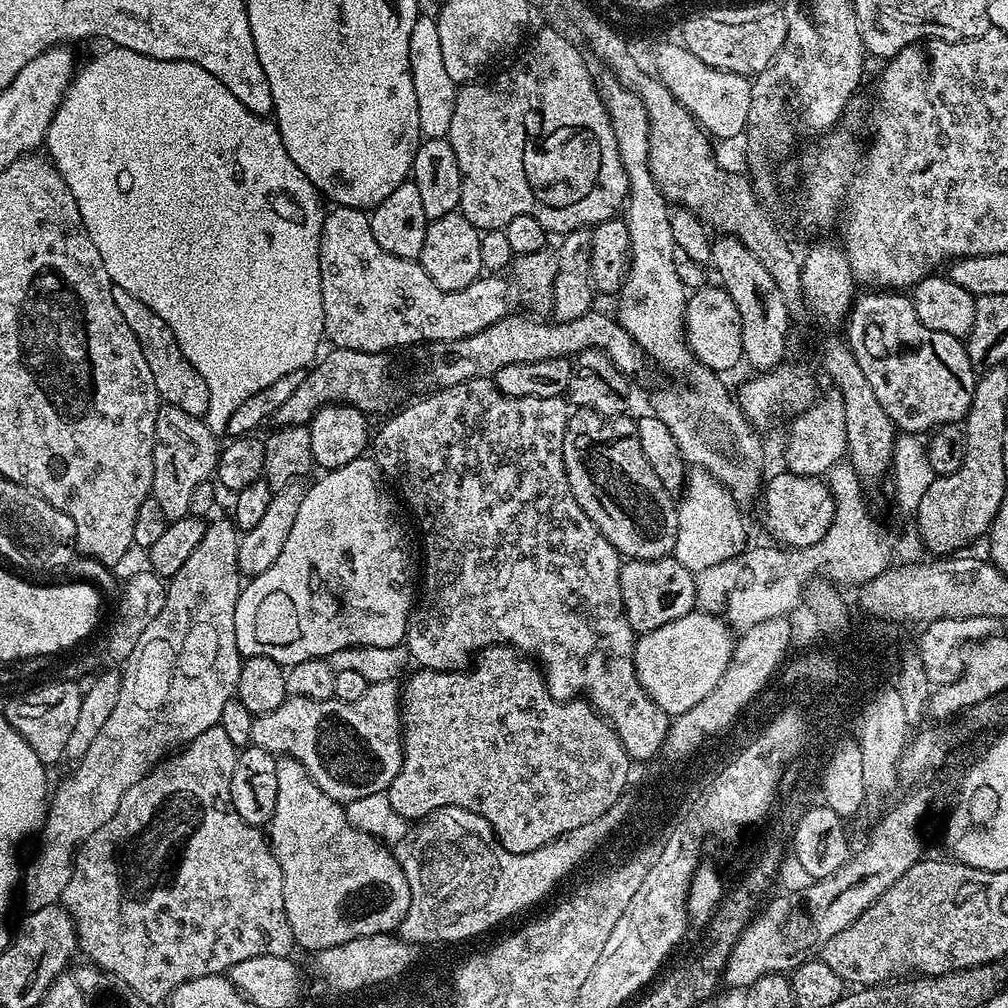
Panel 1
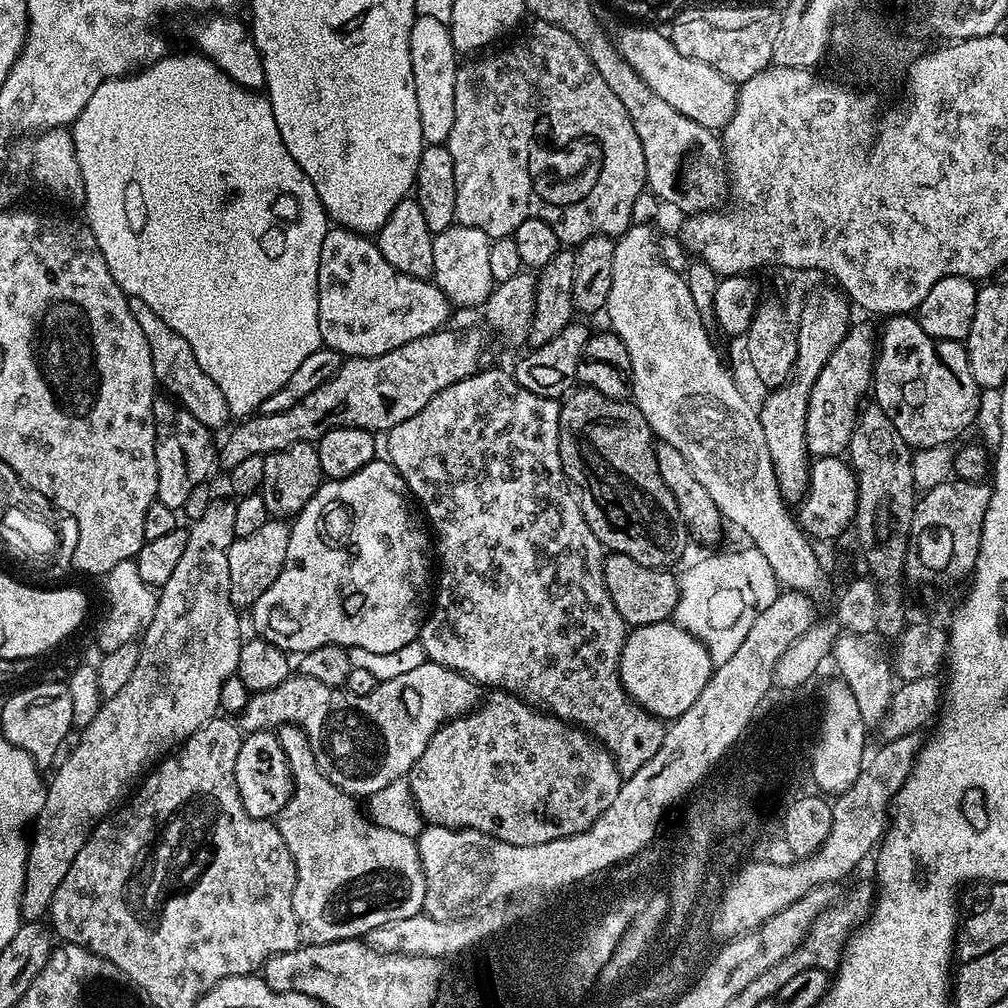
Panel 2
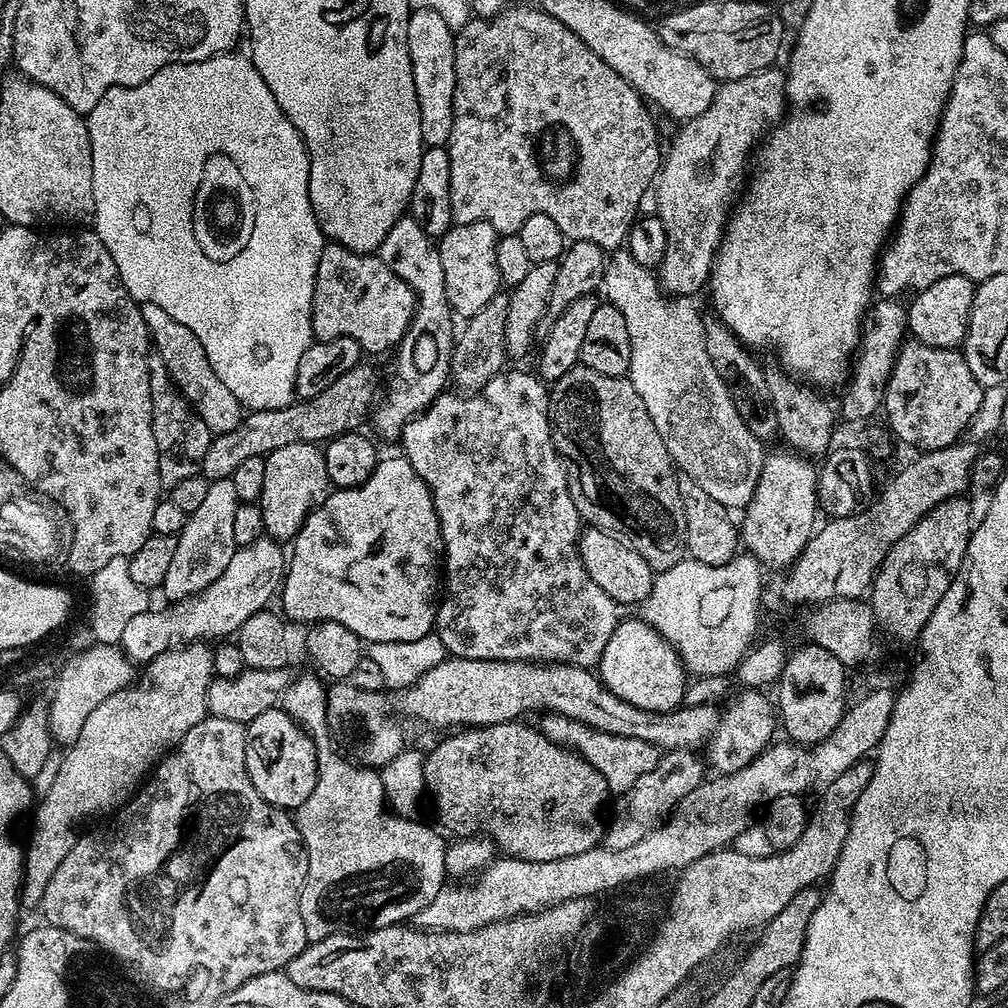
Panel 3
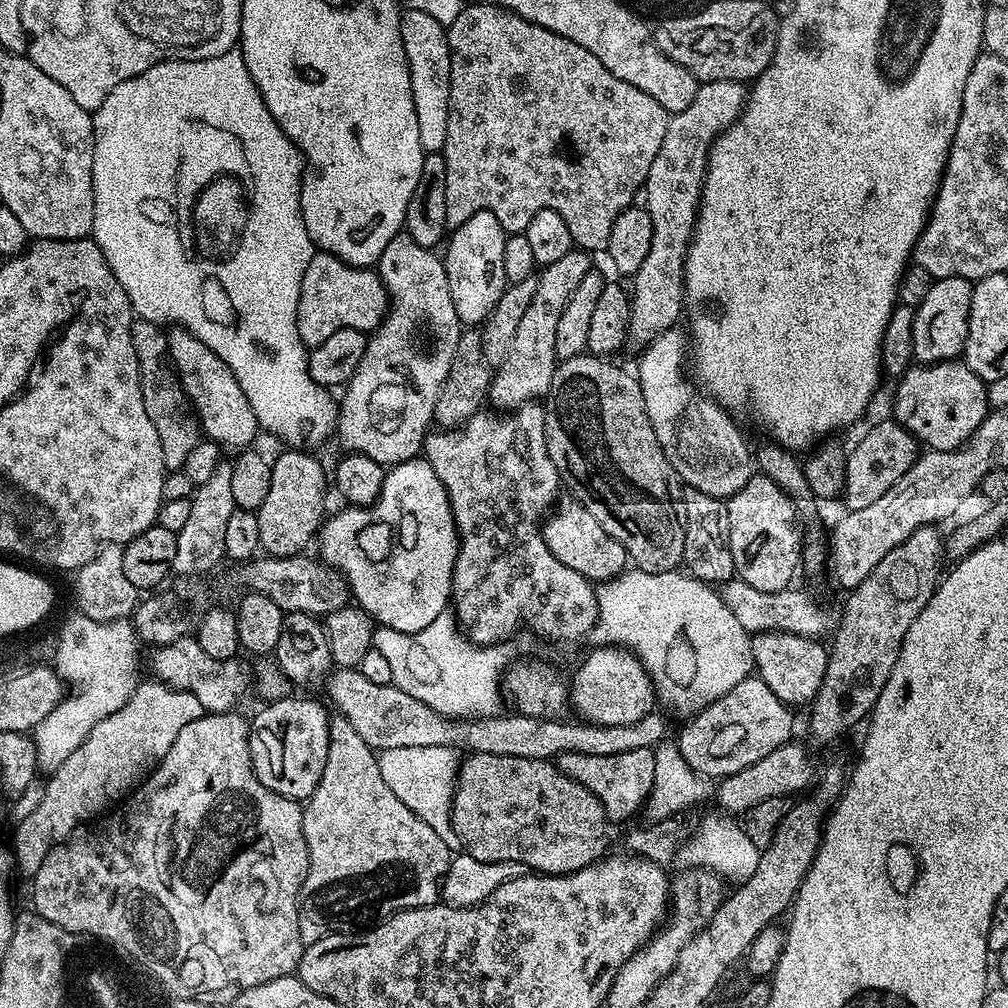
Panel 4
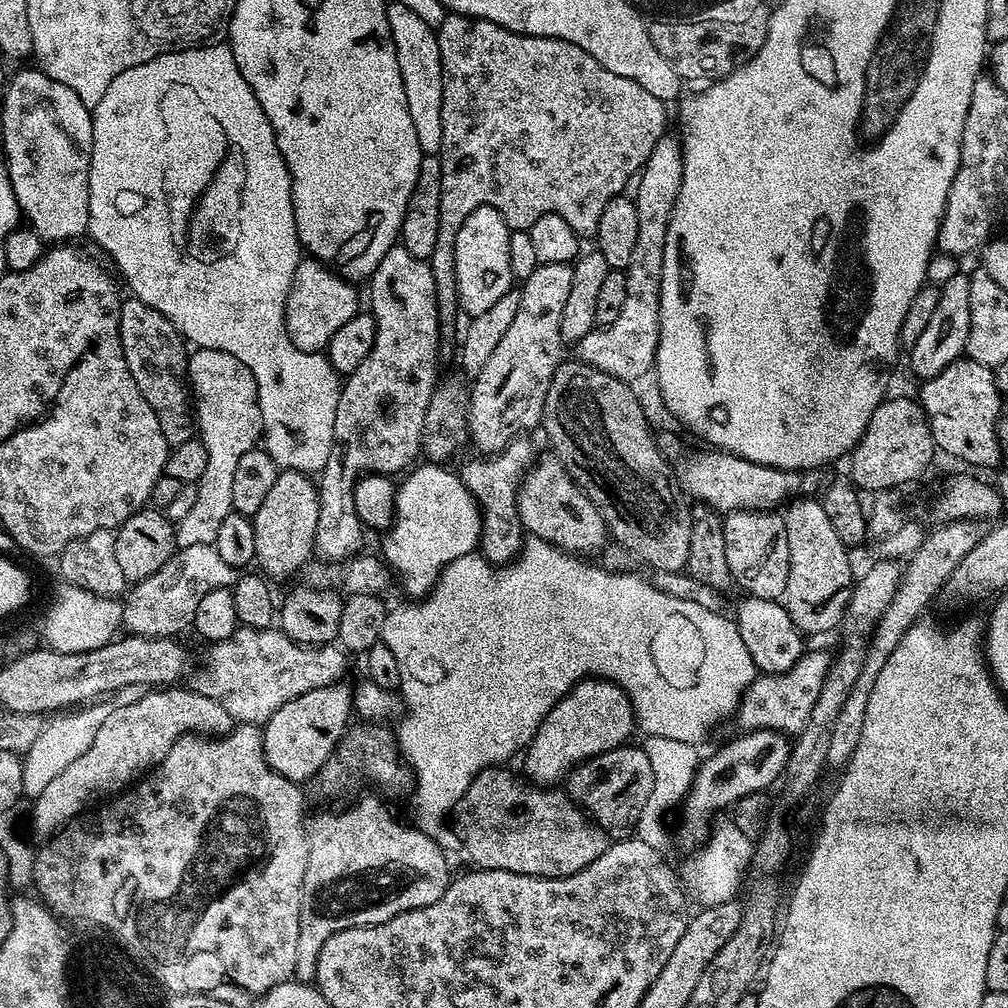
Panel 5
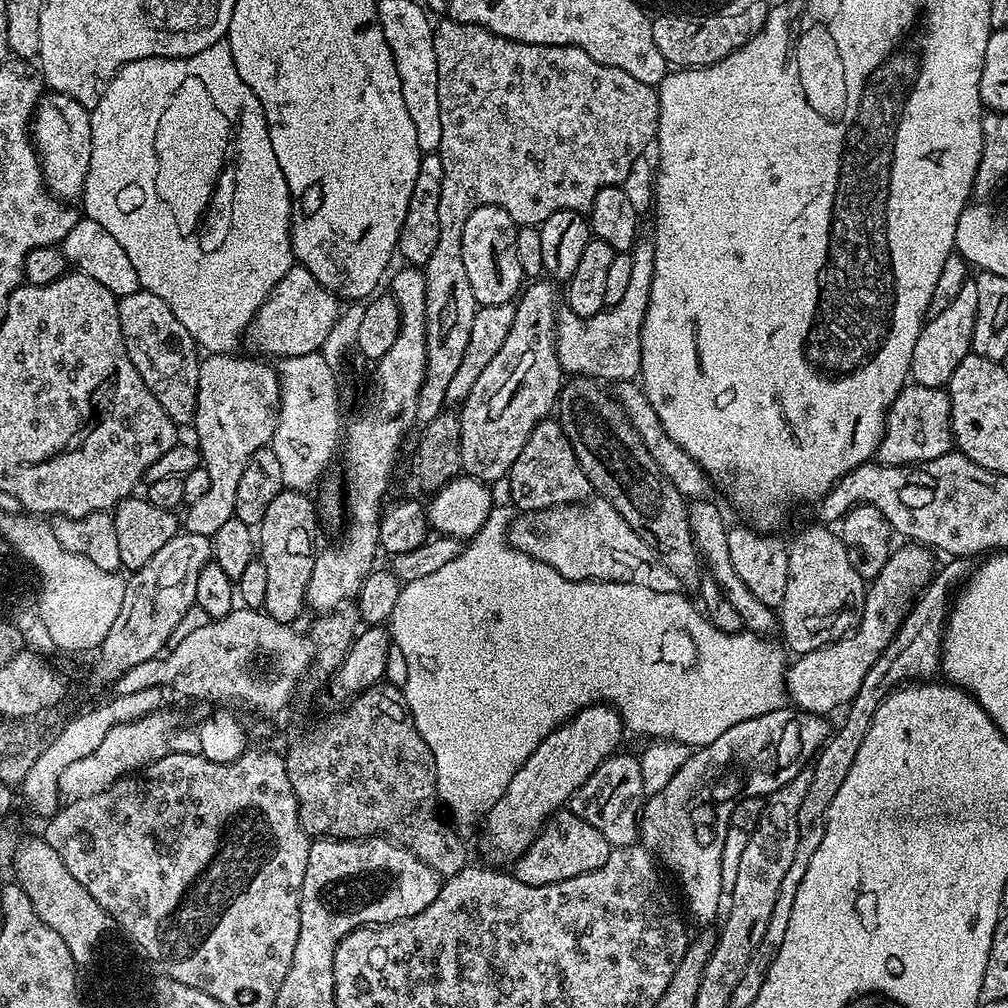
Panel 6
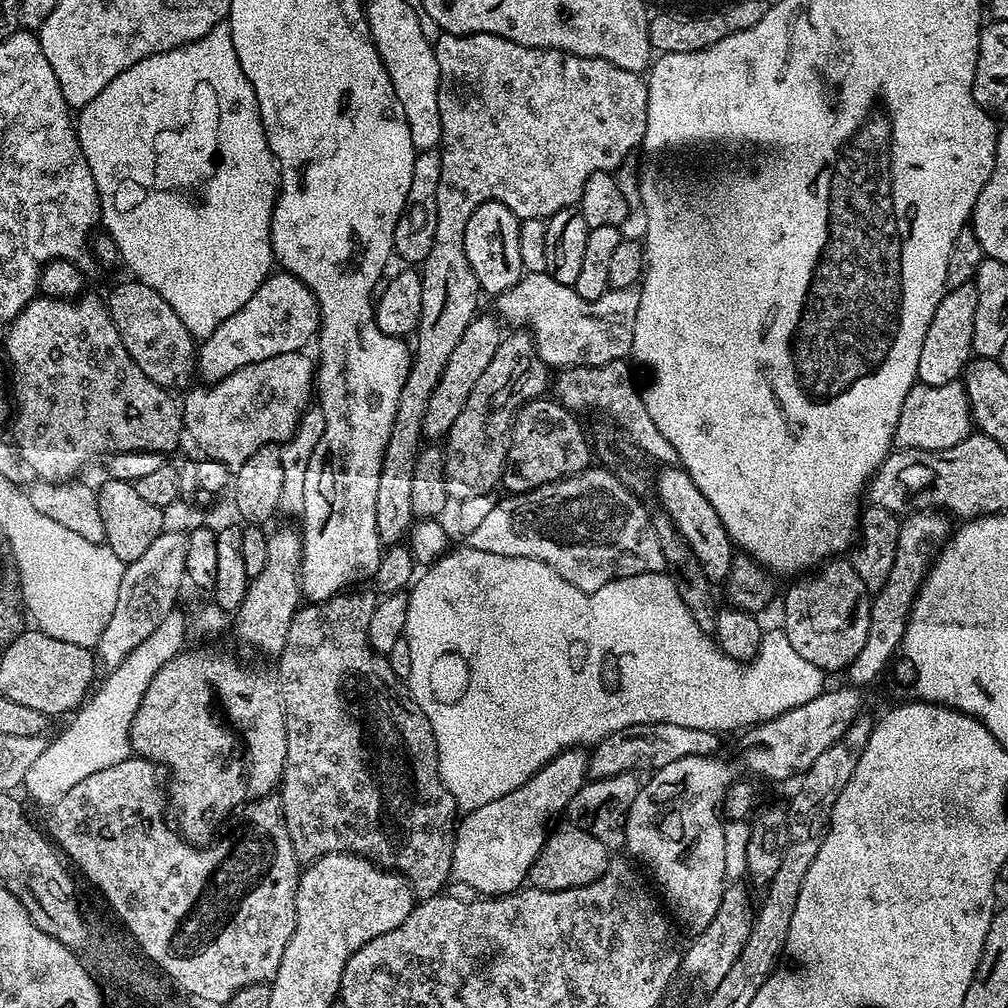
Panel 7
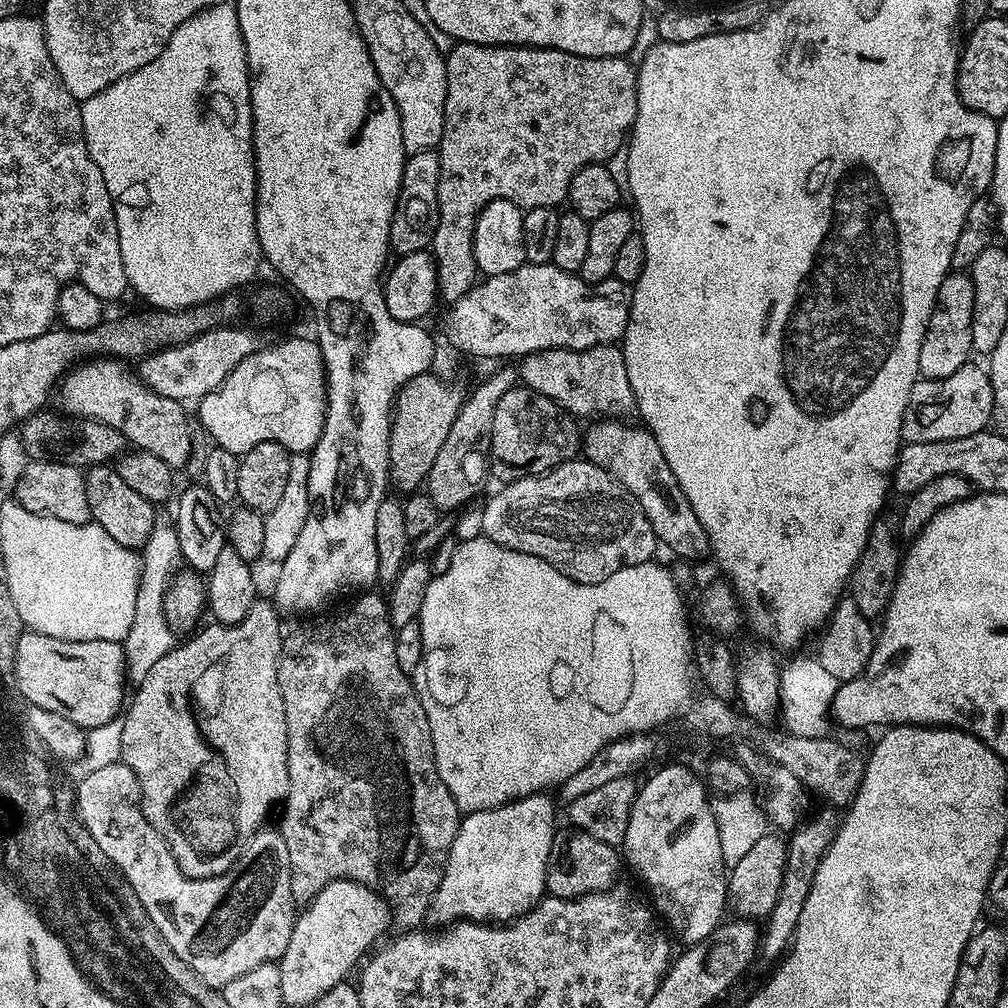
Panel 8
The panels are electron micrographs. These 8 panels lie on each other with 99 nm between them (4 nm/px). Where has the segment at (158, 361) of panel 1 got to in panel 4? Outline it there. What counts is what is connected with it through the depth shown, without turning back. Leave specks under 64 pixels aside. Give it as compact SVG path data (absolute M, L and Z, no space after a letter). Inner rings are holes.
M172 326L167 329L168 359L174 362L174 371L180 381L180 387L188 395L196 414L200 418L203 435L219 444L221 449L236 448L244 450L258 433L256 415L250 410L250 402L246 394L242 394L242 386L234 378L234 374L214 350L194 338L185 328Z

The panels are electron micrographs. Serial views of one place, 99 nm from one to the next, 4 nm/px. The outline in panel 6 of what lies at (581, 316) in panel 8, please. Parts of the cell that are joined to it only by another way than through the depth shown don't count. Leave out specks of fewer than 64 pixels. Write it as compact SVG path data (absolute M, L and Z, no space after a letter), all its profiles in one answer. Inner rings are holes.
M641 239L632 252L634 275L630 278L630 286L626 294L622 294L622 302L605 307L603 312L594 314L585 320L578 314L567 310L556 317L556 353L561 369L568 374L591 376L601 382L617 380L636 380L640 375L640 339L642 338L642 322L646 318L646 306L650 302L650 282L654 282L654 239Z

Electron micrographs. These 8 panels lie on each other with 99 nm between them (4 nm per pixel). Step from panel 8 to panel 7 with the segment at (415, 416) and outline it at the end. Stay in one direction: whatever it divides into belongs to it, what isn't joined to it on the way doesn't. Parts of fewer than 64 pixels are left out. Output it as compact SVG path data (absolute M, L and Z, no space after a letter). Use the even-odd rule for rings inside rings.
M478 314L472 319L470 326L462 330L462 339L458 346L454 346L450 362L446 362L446 370L442 370L442 378L438 378L438 386L434 386L430 402L426 402L426 414L422 414L421 426L425 441L436 442L447 437L450 426L454 426L454 418L462 414L462 406L466 406L466 398L470 398L470 390L474 390L478 378L482 378L486 366L490 366L490 358L494 358L498 350L502 339L500 328L502 329L501 321L495 315Z

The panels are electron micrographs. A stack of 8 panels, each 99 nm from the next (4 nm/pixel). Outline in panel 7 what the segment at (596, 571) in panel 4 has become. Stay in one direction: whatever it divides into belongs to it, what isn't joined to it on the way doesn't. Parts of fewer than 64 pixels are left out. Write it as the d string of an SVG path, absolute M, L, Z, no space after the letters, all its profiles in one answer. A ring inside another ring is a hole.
M552 398L531 400L530 403L522 405L512 422L508 445L508 463L504 466L502 477L503 487L508 487L507 491L512 494L528 492L531 488L560 480L563 476L573 476L579 472L585 472L593 463L594 452L590 444L584 441L584 432L580 429L580 424L576 420L579 419L569 412L563 404Z

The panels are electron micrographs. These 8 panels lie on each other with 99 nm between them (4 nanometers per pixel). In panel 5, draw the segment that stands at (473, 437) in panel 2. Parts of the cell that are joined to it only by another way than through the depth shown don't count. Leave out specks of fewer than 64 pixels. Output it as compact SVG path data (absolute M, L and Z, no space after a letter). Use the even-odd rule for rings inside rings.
M528 438L511 440L502 451L485 455L480 460L468 460L458 468L460 481L472 492L480 505L484 528L480 531L479 551L484 559L503 566L516 559L522 547L520 515L516 509L516 492L520 482L537 459L538 452L532 449ZM621 746L606 754L591 756L566 777L568 795L609 834L628 834L635 829L642 806L649 800L653 789L654 775L649 759L643 747L632 747Z

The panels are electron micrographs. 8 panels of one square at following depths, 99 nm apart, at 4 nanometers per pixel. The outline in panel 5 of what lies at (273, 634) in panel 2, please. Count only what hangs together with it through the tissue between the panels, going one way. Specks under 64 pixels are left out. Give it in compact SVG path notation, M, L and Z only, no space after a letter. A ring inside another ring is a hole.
M420 462L404 478L404 481L399 481L396 489L394 523L383 533L383 536L385 536L382 556L389 569L394 568L400 572L401 578L404 579L405 590L412 595L409 597L423 598L432 591L437 580L440 579L441 570L447 564L454 562L454 558L462 558L467 552L477 551L480 542L480 531L484 528L484 521L480 505L472 496L472 492L460 481L459 475L453 469L452 472L448 469L448 466Z

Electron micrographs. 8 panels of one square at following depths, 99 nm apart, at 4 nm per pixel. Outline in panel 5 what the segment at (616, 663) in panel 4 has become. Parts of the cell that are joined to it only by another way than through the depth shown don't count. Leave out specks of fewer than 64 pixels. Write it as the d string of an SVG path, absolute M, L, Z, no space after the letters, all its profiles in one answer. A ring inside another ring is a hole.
M589 678L582 680L568 691L546 714L524 756L523 775L529 776L536 786L556 786L568 773L591 756L606 754L627 745L632 728L637 727L636 715L626 693L613 680Z

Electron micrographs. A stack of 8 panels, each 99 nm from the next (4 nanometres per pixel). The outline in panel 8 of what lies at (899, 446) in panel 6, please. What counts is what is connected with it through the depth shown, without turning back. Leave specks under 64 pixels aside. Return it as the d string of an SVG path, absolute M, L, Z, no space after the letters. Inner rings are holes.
M975 362L962 365L954 374L937 380L917 380L910 390L910 402L906 406L904 425L900 431L904 444L914 442L946 442L954 438L966 438L989 427L996 399L992 389L992 378Z

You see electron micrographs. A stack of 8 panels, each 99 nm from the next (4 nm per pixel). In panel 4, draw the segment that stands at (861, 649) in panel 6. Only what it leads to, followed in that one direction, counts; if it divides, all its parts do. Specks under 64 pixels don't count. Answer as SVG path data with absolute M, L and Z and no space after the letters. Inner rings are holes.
M753 674L738 682L734 690L722 694L713 704L708 704L702 711L695 713L685 723L689 724L681 730L678 745L686 762L700 776L704 778L733 776L742 770L752 768L754 762L766 758L766 754L774 754L778 746L789 743L793 739L792 712L793 709L779 700L774 690L770 690L770 686L766 686L766 682L760 680L759 675Z

